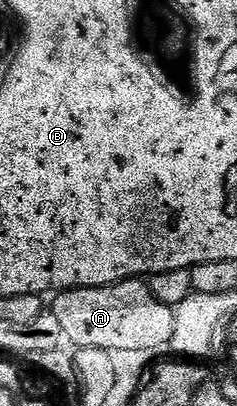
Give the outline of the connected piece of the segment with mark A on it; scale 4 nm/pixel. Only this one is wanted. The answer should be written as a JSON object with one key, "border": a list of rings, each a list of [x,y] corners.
{"border":[[[142,279],[121,281],[115,285],[104,287],[88,287],[87,289],[64,289],[57,294],[52,311],[60,323],[60,331],[67,342],[79,349],[106,349],[112,351],[148,351],[153,354],[157,349],[165,350],[172,339],[174,326],[174,309],[160,303],[156,295],[152,295],[149,284]]]}

